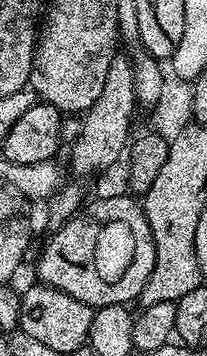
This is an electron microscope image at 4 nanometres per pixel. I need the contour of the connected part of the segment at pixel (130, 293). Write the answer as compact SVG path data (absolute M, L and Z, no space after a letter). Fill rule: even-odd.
M106 196L95 204L87 203L78 215L57 225L54 237L38 256L37 279L95 310L137 301L154 269L156 246L139 201L126 196ZM94 224L106 224L95 240Z

